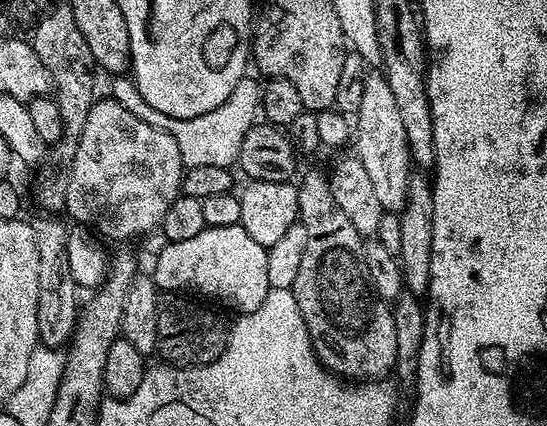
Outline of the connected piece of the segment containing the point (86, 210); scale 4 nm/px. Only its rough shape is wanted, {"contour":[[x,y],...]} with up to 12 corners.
{"contour":[[112,98],[91,106],[65,212],[106,241],[182,195],[178,142]]}

